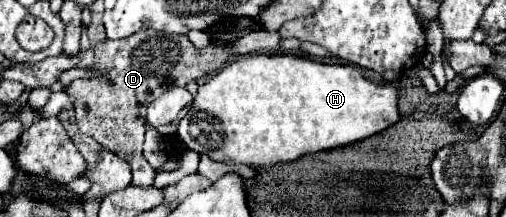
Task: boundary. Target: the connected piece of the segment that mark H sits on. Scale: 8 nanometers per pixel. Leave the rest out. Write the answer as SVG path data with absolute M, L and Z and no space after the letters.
M240 55L232 63L224 65L224 69L218 71L212 79L208 79L202 87L198 87L198 95L196 95L188 115L178 125L178 135L186 143L188 149L192 149L192 151L196 151L200 155L208 155L212 161L244 163L244 165L252 165L256 169L268 169L268 167L274 167L278 163L296 161L296 159L300 159L306 153L318 153L318 151L326 151L326 149L344 147L344 145L362 141L362 139L366 139L370 135L376 135L376 133L388 129L390 125L400 121L398 85L400 85L400 79L384 83L384 85L376 85L376 83L364 79L362 73L358 71L358 67L352 67L352 65L326 65L326 63L310 61L306 57L296 57L296 55Z

